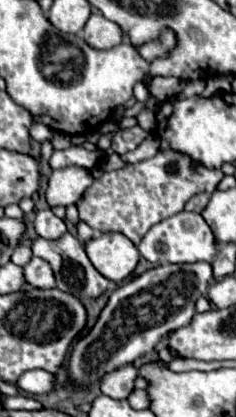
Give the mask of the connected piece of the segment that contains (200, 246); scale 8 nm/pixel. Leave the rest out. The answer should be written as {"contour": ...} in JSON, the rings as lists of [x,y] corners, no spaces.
{"contour":[[[179,212],[161,224],[155,224],[147,236],[139,244],[139,252],[153,264],[169,262],[169,264],[185,264],[185,262],[211,262],[217,254],[215,234],[211,232],[209,224],[197,212]]]}

